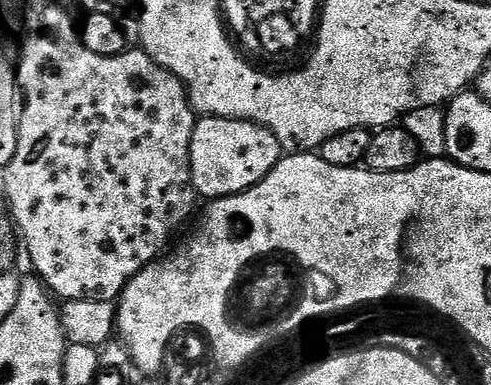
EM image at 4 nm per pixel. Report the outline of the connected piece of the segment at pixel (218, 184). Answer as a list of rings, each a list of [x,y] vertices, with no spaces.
[[[201,116],[193,125],[193,137],[191,138],[191,166],[189,175],[193,181],[193,188],[198,197],[212,202],[224,196],[234,196],[240,192],[246,192],[251,186],[255,186],[280,162],[283,149],[277,136],[271,130],[267,130],[262,124],[252,124],[249,120],[228,120],[218,116]]]

